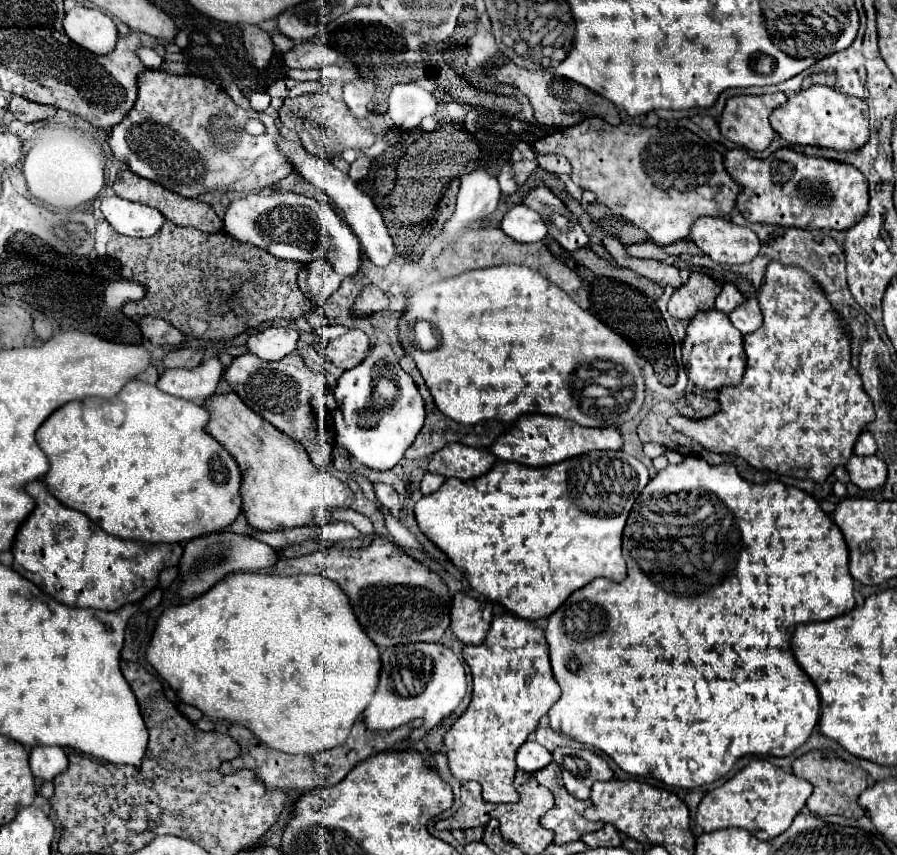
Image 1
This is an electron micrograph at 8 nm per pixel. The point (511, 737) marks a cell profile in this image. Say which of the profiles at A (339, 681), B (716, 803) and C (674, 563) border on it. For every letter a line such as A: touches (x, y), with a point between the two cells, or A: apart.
A: apart
B: apart
C: touches (552, 671)

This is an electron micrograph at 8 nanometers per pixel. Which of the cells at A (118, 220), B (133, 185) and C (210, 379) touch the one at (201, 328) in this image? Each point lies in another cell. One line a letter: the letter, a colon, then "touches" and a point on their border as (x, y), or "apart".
A: touches (146, 236)
B: touches (193, 227)
C: apart

